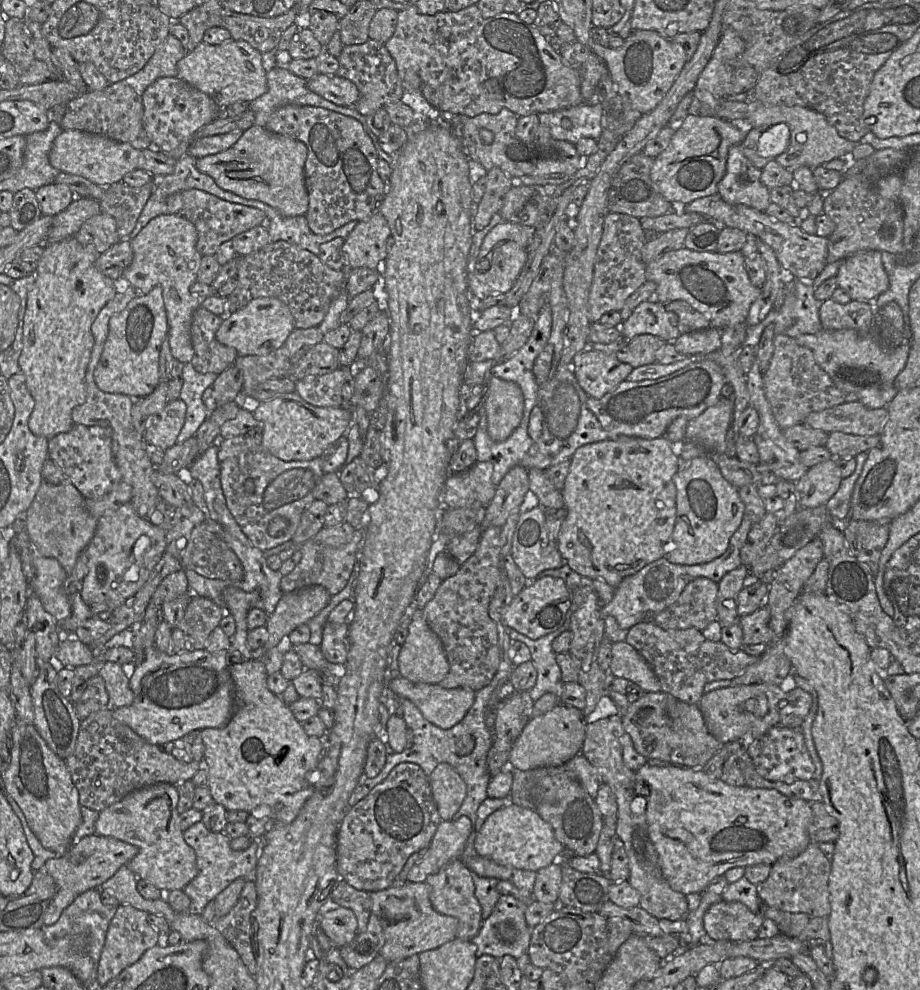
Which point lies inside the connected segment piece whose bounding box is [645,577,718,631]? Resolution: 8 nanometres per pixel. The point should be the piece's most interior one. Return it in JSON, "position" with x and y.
{"position":[695,608]}

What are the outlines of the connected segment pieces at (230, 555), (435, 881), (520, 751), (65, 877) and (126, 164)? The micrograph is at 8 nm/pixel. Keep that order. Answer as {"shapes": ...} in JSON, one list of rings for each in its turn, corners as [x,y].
{"shapes":[[[[207,520],[191,531],[180,563],[183,570],[192,570],[210,579],[240,581],[244,576],[240,560],[222,538],[209,529]]],[[[454,859],[443,866],[438,873],[429,875],[425,882],[430,888],[429,898],[433,909],[440,914],[455,917],[458,920],[456,938],[471,941],[479,933],[483,922],[482,909],[475,896],[471,871],[461,859]]],[[[560,703],[550,711],[530,718],[515,740],[509,756],[511,769],[530,770],[539,767],[560,766],[581,754],[585,739],[583,711]]],[[[89,835],[81,838],[70,849],[68,855],[58,856],[47,860],[43,869],[53,878],[57,892],[50,902],[44,925],[54,924],[62,911],[71,904],[76,897],[88,889],[98,888],[111,878],[117,870],[127,865],[138,853],[138,848],[132,844],[113,837]]],[[[68,129],[62,130],[55,138],[49,152],[49,162],[60,172],[82,176],[99,186],[108,186],[122,182],[126,174],[138,169],[141,151],[103,135]]]]}

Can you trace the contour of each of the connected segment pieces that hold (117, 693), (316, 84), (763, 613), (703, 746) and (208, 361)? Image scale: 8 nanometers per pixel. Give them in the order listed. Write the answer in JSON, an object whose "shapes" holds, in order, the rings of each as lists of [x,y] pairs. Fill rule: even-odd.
{"shapes":[[[[106,661],[101,667],[98,675],[100,675],[105,683],[105,688],[108,693],[109,701],[108,706],[111,708],[118,708],[122,706],[129,706],[134,700],[134,693],[129,685],[130,672],[128,669],[131,667],[124,667],[116,662]]],[[[316,74],[307,80],[306,85],[310,91],[338,106],[351,107],[360,95],[353,82],[336,74]]],[[[762,606],[755,612],[739,617],[738,624],[743,631],[744,645],[765,644],[775,641],[775,635],[769,627],[770,611]]],[[[663,691],[645,692],[638,700],[630,703],[627,712],[622,717],[622,726],[631,737],[635,750],[645,758],[657,759],[686,768],[704,767],[722,745],[709,732],[698,705],[687,704]]],[[[202,306],[193,313],[190,329],[193,348],[191,364],[201,374],[219,375],[234,365],[238,356],[235,349],[216,340],[215,335],[222,320],[222,316],[213,314]]]]}

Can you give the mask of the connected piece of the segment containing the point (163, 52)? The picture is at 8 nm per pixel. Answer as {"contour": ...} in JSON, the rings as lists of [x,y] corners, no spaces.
{"contour":[[[169,34],[156,48],[152,57],[135,74],[124,79],[137,94],[161,77],[177,77],[177,64],[186,54],[186,50],[173,35]]]}

